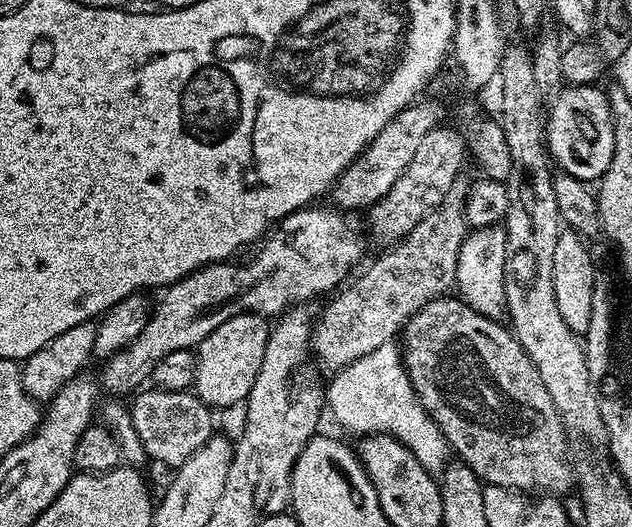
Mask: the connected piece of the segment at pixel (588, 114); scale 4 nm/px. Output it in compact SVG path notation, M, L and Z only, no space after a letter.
M598 86L562 88L560 95L545 111L545 148L554 166L582 181L602 179L613 161L613 121L606 90Z

